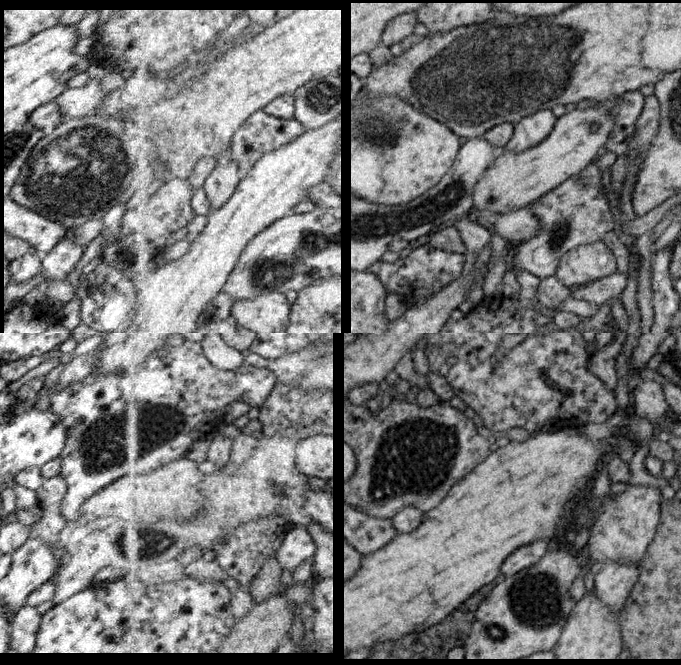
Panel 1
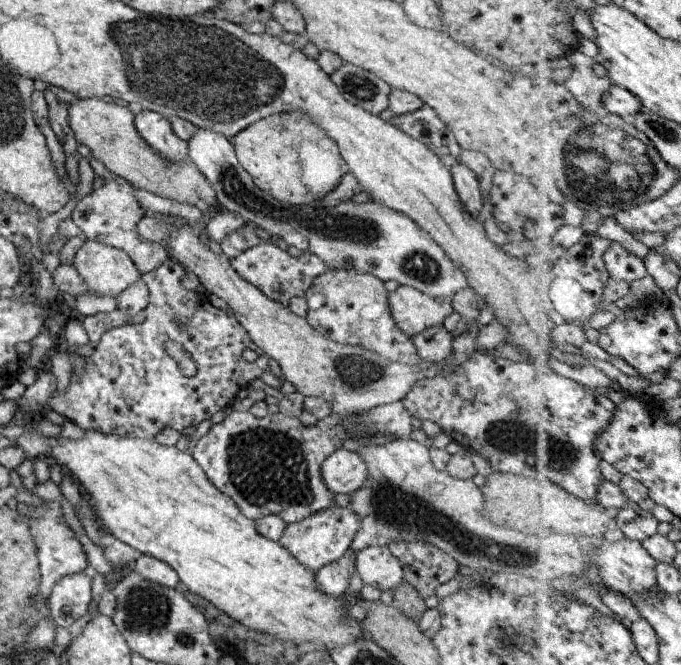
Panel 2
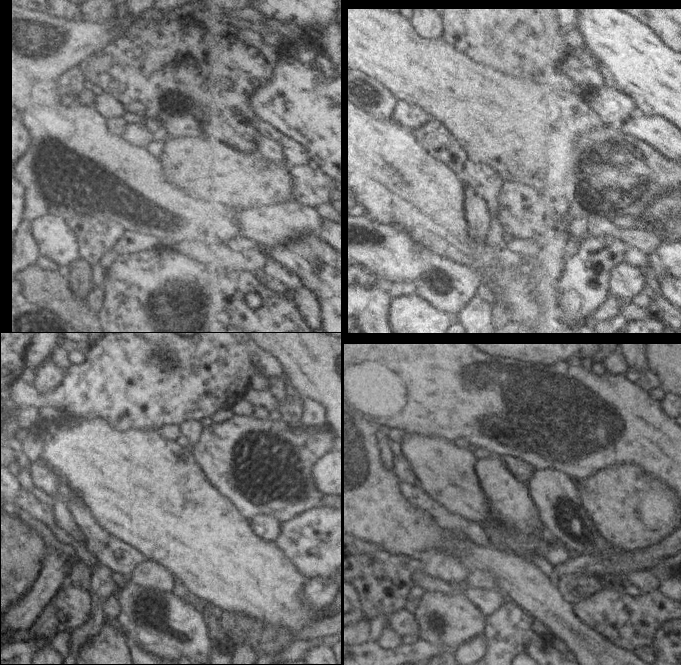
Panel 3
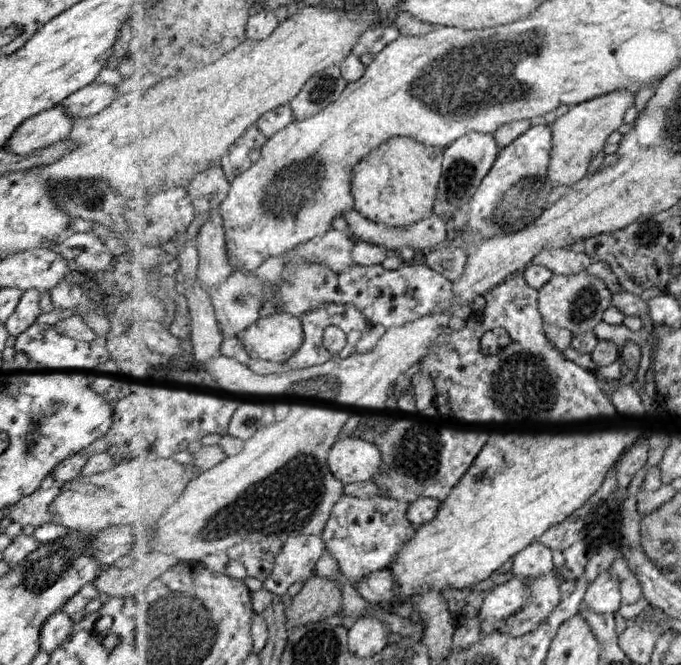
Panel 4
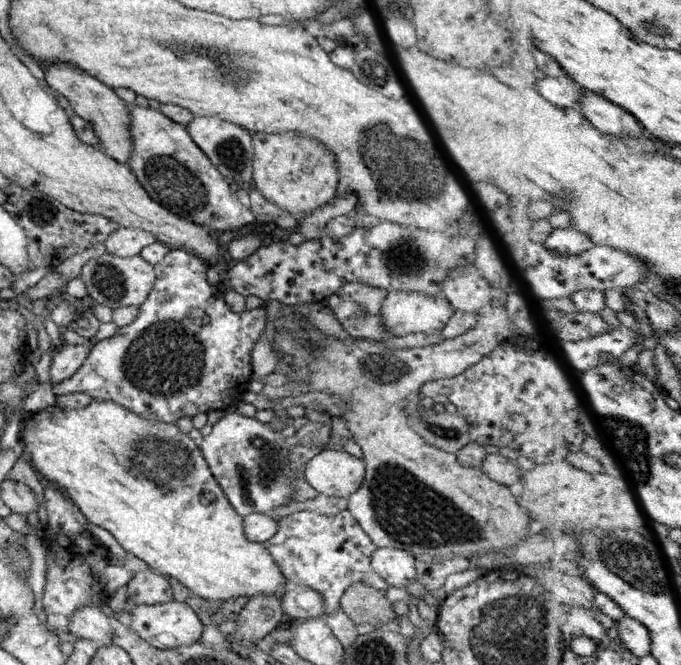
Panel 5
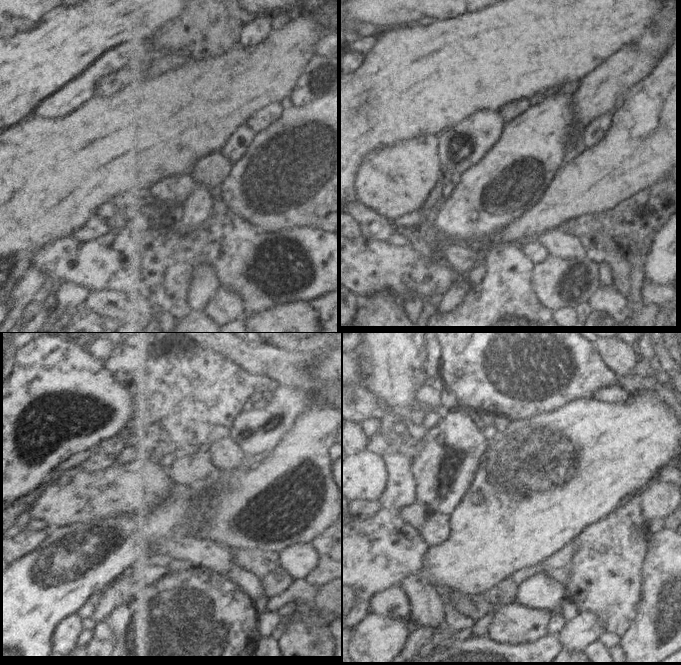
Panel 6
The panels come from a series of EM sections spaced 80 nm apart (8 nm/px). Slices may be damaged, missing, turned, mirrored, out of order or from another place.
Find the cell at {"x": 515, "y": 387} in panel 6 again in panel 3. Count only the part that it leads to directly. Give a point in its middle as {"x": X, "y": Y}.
{"x": 147, "y": 377}

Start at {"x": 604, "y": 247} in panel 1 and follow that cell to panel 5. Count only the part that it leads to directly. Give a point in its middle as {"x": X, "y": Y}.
{"x": 114, "y": 283}

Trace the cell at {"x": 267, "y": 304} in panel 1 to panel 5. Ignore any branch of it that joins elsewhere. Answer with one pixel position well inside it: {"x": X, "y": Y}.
{"x": 402, "y": 313}

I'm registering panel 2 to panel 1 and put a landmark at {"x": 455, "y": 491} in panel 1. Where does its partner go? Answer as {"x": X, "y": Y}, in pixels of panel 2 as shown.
{"x": 228, "y": 498}

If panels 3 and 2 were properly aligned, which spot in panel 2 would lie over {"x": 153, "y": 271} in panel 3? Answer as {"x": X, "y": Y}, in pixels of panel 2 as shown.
{"x": 482, "y": 605}

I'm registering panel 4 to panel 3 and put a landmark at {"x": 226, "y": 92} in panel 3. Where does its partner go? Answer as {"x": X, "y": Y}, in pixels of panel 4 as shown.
{"x": 126, "y": 413}

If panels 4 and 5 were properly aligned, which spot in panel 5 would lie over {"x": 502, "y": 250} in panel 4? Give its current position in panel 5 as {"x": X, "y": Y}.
{"x": 191, "y": 228}

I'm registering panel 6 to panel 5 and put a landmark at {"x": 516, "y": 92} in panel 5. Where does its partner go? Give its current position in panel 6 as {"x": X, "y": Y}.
{"x": 142, "y": 83}

